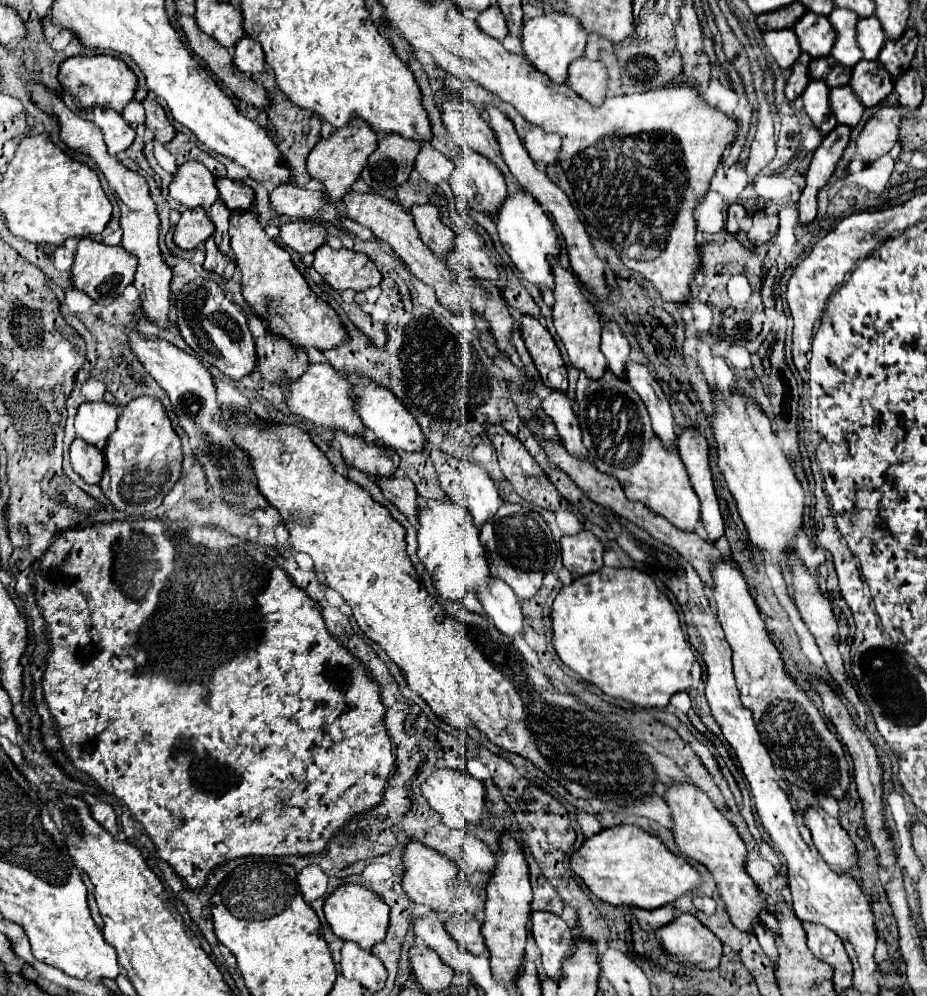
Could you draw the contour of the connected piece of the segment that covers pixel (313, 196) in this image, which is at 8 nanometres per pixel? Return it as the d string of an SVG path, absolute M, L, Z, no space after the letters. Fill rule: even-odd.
M280 184L270 192L270 206L280 216L298 220L320 220L340 226L336 206L324 198L322 192L310 192L294 184Z

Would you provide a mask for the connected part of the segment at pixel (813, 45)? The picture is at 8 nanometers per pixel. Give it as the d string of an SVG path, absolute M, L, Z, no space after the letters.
M806 12L806 16L802 16L802 20L798 20L798 24L794 26L794 32L798 36L802 52L810 58L822 58L830 54L830 48L834 44L834 30L824 16Z

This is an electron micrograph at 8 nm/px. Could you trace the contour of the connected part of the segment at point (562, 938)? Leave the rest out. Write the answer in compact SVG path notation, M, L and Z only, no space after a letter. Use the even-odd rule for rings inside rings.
M532 912L532 936L542 954L542 970L550 980L562 980L562 964L574 954L572 928L552 912Z

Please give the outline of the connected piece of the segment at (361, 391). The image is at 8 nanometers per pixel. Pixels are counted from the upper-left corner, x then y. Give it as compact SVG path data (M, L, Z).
M352 376L350 382L354 384L354 392L358 396L358 414L362 418L362 422L366 424L366 428L370 428L376 438L380 442L384 442L386 446L394 448L394 450L404 450L404 452L426 452L426 436L420 430L420 424L414 420L414 416L410 412L406 412L406 408L402 408L402 404L398 400L394 400L394 394L388 392L386 388Z

